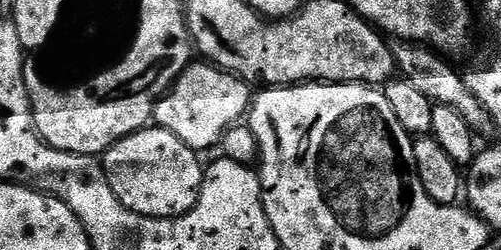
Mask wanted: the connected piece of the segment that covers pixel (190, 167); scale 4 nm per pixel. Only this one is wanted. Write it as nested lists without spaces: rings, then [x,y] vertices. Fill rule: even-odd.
[[[147,127],[117,141],[111,149],[101,154],[100,164],[108,179],[108,187],[112,187],[116,199],[125,209],[139,213],[142,217],[182,217],[188,211],[192,211],[192,207],[196,207],[202,190],[204,161],[198,157],[201,156],[176,135],[172,135],[172,131]]]

